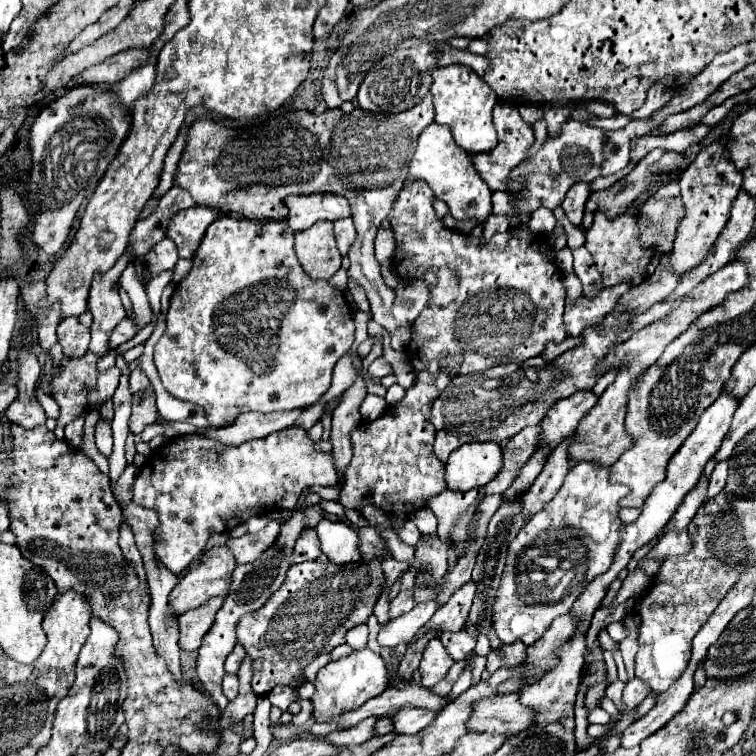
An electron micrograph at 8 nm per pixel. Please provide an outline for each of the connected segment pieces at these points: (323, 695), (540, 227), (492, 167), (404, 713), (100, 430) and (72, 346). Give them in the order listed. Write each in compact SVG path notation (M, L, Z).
M370 648L356 650L350 656L344 656L332 664L320 668L316 676L316 694L312 696L314 716L318 722L326 722L330 716L336 716L348 708L364 704L368 698L382 694L390 686L390 672L384 658Z
M538 208L538 210L532 214L528 226L530 226L532 232L548 234L548 232L554 230L554 226L556 226L556 218L554 218L554 214L552 214L548 208Z
M497 102L493 109L493 122L498 132L498 144L488 152L488 154L476 154L472 156L472 162L474 162L474 168L476 172L482 176L482 180L488 184L488 188L492 192L496 190L504 190L508 192L508 174L528 158L528 150L530 146L534 144L534 130L530 124L526 124L520 114L518 114L518 108L508 104L508 102Z
M406 706L406 708L398 710L398 712L392 716L394 732L398 732L398 734L418 734L418 732L424 730L428 724L432 724L438 714L440 714L440 712L434 712L434 710Z
M98 420L96 430L94 430L94 442L96 442L96 450L100 454L104 454L106 458L110 458L110 454L112 454L112 430L110 430L110 424L106 420Z
M68 316L58 326L58 342L64 348L64 354L70 358L80 358L88 352L90 328L84 326L78 316Z

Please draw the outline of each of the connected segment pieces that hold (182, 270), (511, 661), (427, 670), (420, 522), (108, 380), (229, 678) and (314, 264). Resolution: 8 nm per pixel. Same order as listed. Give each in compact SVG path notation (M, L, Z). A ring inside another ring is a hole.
M178 260L176 266L174 266L174 270L172 270L172 282L178 284L188 274L190 266L192 266L192 260Z
M514 642L514 644L504 644L500 650L490 650L488 654L488 670L496 670L496 666L516 666L526 660L526 650L524 642Z
M432 638L428 646L424 648L422 660L420 660L420 672L422 672L422 686L434 686L444 674L450 670L454 660L448 656L444 644L438 638Z
M428 508L428 510L418 510L418 512L412 516L412 520L416 522L416 526L418 526L418 530L420 530L422 534L430 534L430 536L436 534L438 520L436 520L436 516L432 514L430 508Z
M110 368L102 372L102 376L98 377L99 381L96 382L96 390L92 390L92 406L100 406L112 398L118 386L118 378L120 378L118 368Z
M226 674L222 686L224 686L224 696L226 696L228 700L234 700L234 698L238 696L238 676Z
M316 222L312 230L296 234L296 256L312 280L330 280L340 268L340 252L332 232L332 222Z

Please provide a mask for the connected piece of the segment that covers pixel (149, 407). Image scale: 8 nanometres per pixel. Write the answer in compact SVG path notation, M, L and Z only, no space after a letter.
M146 386L144 390L132 394L132 416L130 416L130 430L140 434L144 426L154 424L158 418L156 410L156 394L152 386Z

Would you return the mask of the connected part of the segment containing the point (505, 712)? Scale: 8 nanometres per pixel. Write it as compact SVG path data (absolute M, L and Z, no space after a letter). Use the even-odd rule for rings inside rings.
M498 694L496 698L484 698L472 714L472 730L488 734L518 734L534 724L538 712L522 706L518 694Z

